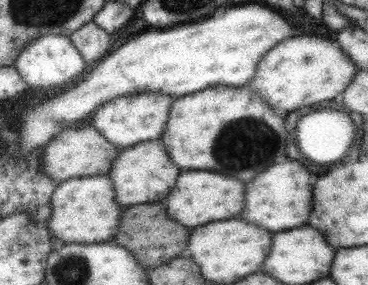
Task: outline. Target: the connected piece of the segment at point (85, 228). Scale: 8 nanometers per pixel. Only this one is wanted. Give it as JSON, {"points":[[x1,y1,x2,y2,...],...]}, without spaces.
{"points":[[108,175,104,176,80,176,70,178,58,183,56,190,52,193,52,215,46,222,51,236,54,236,56,243,70,242,106,242,114,234,118,233,120,227,120,208,116,202,114,182]]}

